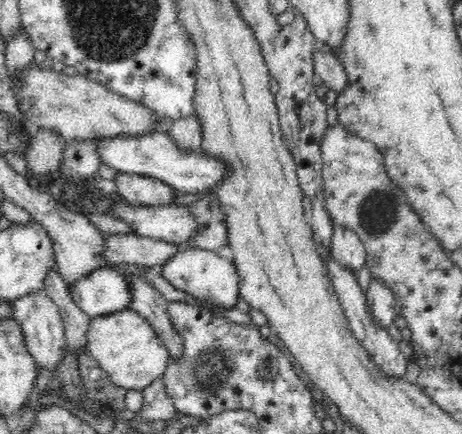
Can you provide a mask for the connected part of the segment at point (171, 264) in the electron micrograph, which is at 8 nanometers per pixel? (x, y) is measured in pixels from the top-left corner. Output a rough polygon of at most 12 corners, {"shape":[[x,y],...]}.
{"shape":[[184,248],[162,277],[215,314],[240,296],[232,259]]}

